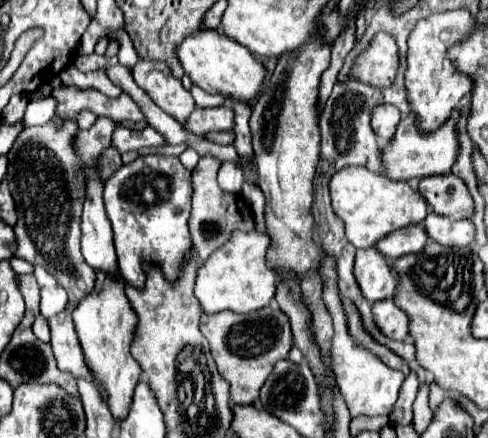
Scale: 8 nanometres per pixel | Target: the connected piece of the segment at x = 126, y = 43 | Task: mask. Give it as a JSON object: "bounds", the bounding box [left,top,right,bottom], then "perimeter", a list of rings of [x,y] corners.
{"bounds":[111,32,139,72],"perimeter":[[[115,32],[115,34],[111,34],[111,38],[119,40],[119,44],[121,44],[119,64],[133,72],[133,66],[139,62],[139,56],[137,56],[137,52],[135,52],[135,48],[133,48],[133,44],[131,44],[131,40],[129,40],[127,32]]]}

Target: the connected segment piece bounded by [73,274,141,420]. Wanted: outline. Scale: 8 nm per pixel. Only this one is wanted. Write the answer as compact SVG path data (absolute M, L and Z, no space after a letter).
M97 274L95 290L91 290L73 310L73 322L87 366L109 392L109 410L117 420L127 416L135 384L141 378L141 366L131 356L131 344L137 332L137 316L133 314L123 288L123 278L117 278L117 282L113 282L113 278L105 278L105 274Z

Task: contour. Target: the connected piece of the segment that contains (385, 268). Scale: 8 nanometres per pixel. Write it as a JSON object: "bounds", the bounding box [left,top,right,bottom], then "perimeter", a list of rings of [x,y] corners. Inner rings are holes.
{"bounds":[355,248,397,302],"perimeter":[[[377,248],[357,250],[355,278],[369,302],[393,298],[393,290],[397,290],[397,272],[389,258],[381,258],[381,254],[377,254]]]}

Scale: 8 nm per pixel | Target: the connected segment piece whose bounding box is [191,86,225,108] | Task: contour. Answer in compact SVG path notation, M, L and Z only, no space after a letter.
M191 86L191 94L195 98L195 104L201 106L201 108L209 108L209 106L221 106L225 102L223 96L213 96L213 94L207 94L205 90L201 90L199 86Z

